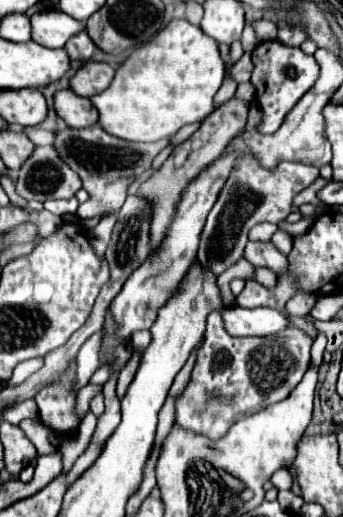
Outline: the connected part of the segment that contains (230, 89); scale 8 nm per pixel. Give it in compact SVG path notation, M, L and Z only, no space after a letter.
M224 79L222 87L220 87L218 93L216 93L216 105L214 105L214 109L218 109L218 107L220 107L222 103L226 103L228 99L232 99L234 91L236 91L236 83L234 83L232 79Z

